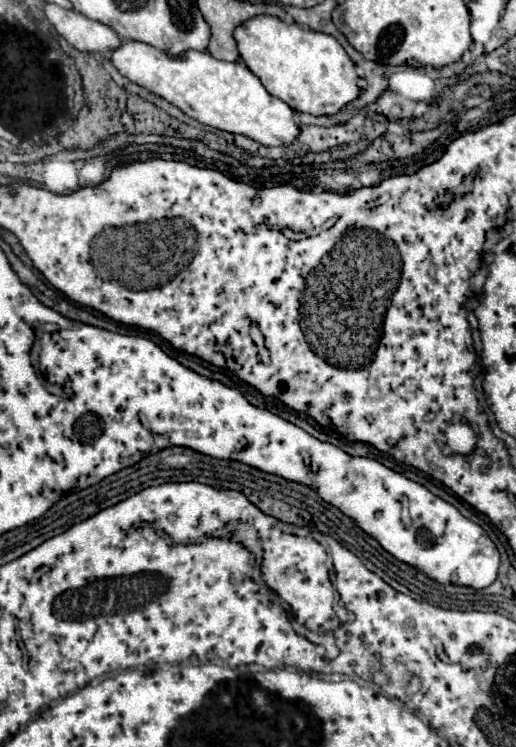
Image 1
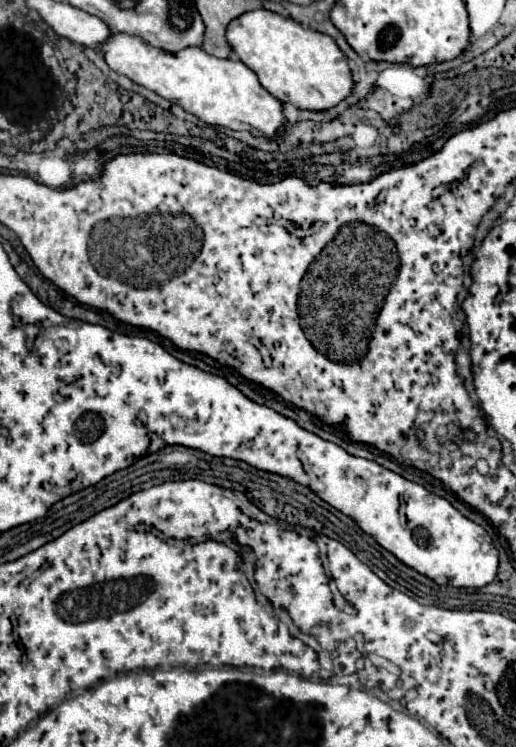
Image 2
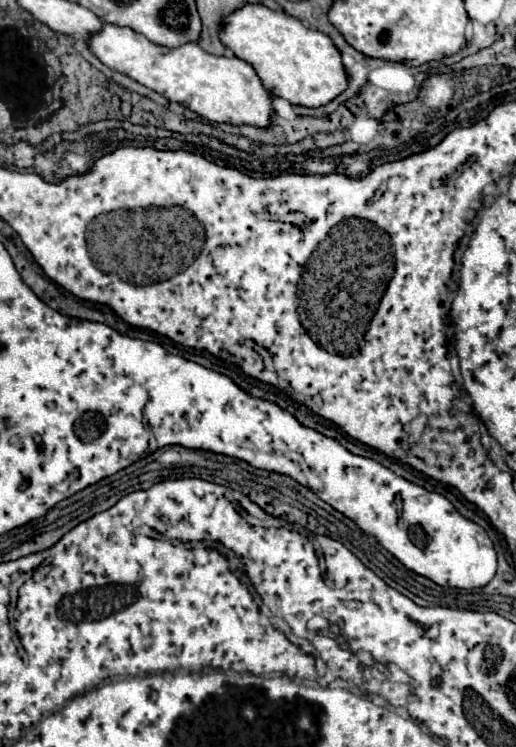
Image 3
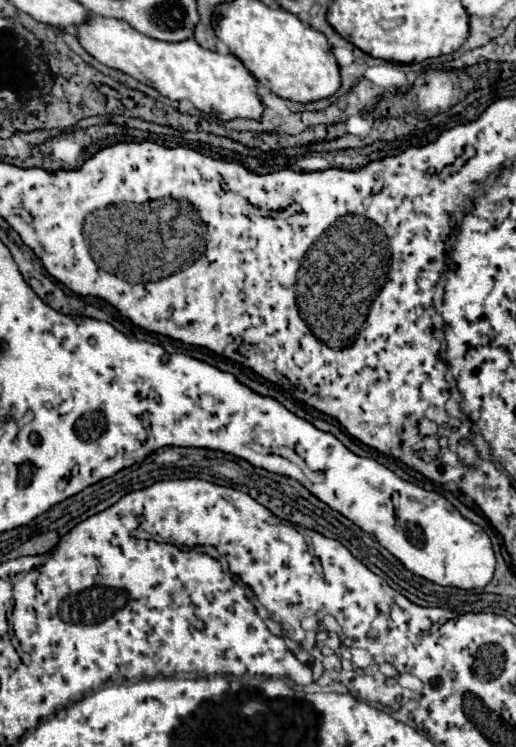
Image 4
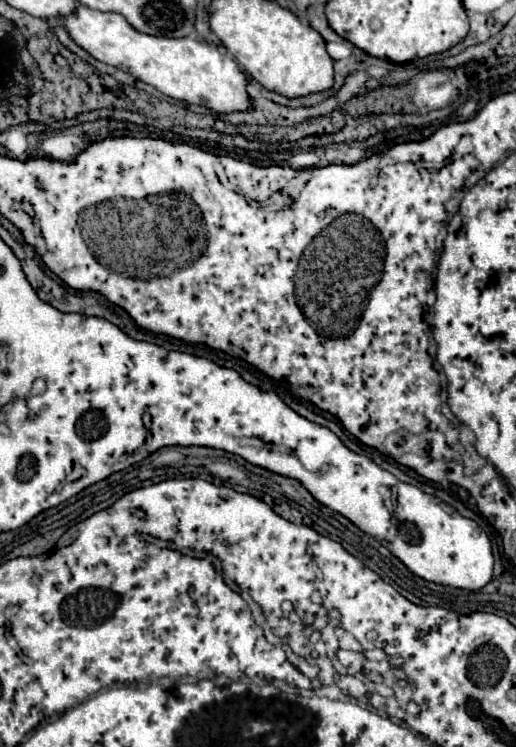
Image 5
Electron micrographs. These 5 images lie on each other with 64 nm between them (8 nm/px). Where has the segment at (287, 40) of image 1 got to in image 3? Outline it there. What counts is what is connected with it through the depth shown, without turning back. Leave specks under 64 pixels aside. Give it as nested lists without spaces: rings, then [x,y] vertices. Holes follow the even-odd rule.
[[[246,4],[240,12],[226,16],[220,40],[240,60],[248,62],[256,70],[266,90],[290,104],[306,108],[326,106],[348,88],[342,56],[334,42],[326,34],[304,26],[286,12],[270,10],[262,4]]]

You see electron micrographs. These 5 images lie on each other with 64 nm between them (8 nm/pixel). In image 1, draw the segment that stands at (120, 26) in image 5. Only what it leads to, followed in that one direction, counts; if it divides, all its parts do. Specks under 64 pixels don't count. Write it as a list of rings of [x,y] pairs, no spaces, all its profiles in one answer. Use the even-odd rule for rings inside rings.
[[[126,40],[116,48],[110,60],[122,76],[212,128],[242,134],[262,146],[292,144],[300,134],[300,126],[294,122],[294,110],[268,94],[258,76],[252,74],[244,62],[222,62],[208,52],[198,50],[188,50],[186,54],[172,58],[158,48],[132,40]]]

